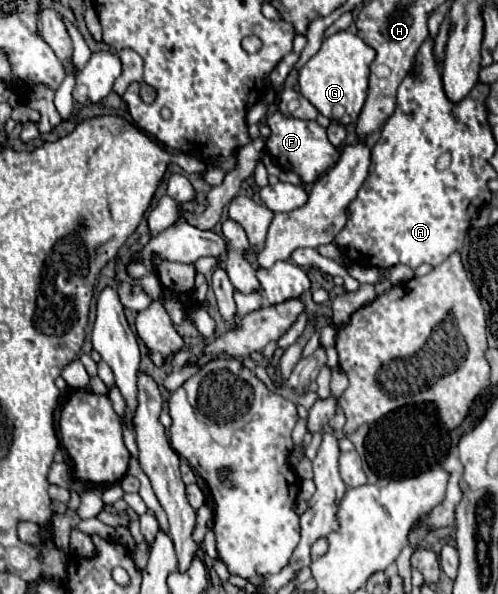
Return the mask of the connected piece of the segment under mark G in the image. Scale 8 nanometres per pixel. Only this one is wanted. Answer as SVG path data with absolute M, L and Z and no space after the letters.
M338 31L324 39L320 51L300 69L300 93L324 115L342 125L354 123L364 107L368 95L368 73L376 53L358 35Z

